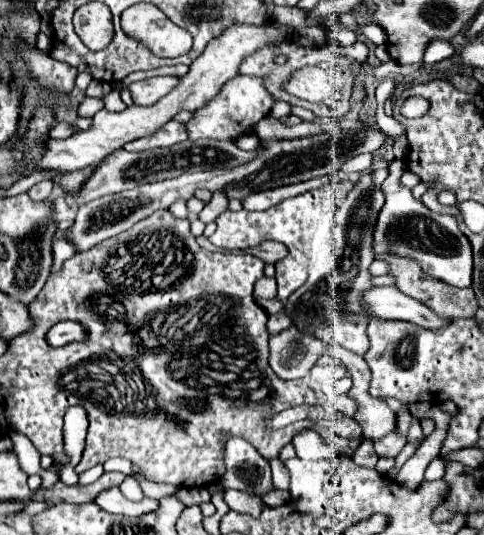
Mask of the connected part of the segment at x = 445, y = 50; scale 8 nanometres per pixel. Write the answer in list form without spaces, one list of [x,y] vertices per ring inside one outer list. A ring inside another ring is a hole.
[[[432,39],[432,41],[428,43],[428,47],[426,47],[424,61],[426,61],[428,65],[434,65],[434,63],[438,63],[438,61],[444,61],[444,59],[452,57],[452,55],[454,55],[454,45],[452,45],[450,41]]]

